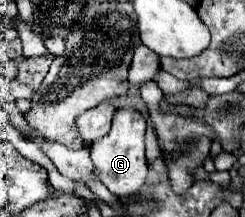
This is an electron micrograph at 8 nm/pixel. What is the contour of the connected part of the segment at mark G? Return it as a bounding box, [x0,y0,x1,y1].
[90,107,148,197]

